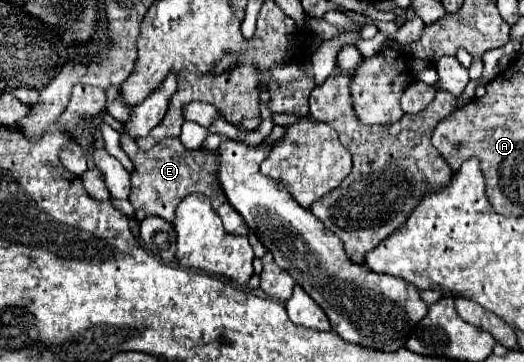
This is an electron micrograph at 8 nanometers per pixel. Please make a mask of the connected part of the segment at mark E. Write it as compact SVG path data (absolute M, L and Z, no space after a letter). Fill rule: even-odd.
M121 135L121 149L131 157L135 163L135 171L131 175L131 195L129 201L135 209L137 221L141 221L147 215L157 215L167 221L175 219L175 209L179 201L191 193L203 193L211 199L211 205L215 207L215 213L221 215L225 231L231 235L247 235L249 227L245 219L231 207L227 201L219 177L217 177L217 151L207 151L207 149L197 149L189 151L183 147L183 143L177 141L177 137L163 139L163 143L157 143L149 151L137 149L137 143L129 135Z

